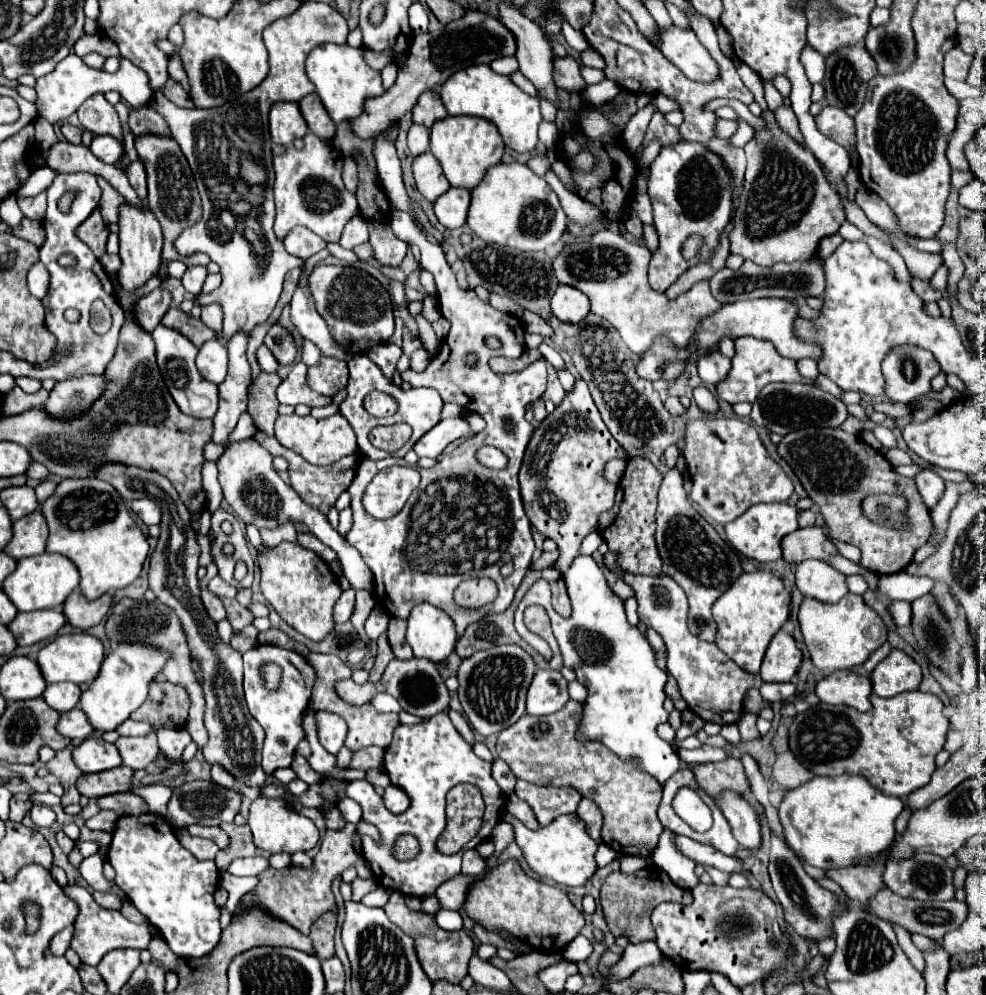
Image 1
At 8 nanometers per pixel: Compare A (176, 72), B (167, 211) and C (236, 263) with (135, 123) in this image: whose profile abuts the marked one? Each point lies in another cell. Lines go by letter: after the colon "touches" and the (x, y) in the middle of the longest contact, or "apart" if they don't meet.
A: apart
B: touches (154, 135)
C: touches (164, 119)

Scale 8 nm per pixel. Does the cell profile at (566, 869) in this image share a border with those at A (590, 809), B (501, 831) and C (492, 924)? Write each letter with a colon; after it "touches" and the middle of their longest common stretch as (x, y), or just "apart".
A: touches (586, 828)
B: touches (511, 826)
C: touches (555, 884)

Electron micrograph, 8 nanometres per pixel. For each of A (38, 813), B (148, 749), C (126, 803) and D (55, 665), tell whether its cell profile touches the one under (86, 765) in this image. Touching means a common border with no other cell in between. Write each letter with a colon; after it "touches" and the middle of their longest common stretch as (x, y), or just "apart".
A: apart
B: touches (119, 752)
C: apart
D: apart

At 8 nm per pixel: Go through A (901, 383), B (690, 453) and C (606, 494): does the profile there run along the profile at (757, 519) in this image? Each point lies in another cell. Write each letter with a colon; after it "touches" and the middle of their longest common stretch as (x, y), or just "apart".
A: apart
B: touches (754, 504)
C: apart

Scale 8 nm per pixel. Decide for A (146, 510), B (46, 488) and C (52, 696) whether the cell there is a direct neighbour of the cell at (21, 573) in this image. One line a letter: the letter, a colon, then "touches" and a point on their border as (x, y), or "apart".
A: apart
B: apart
C: apart

